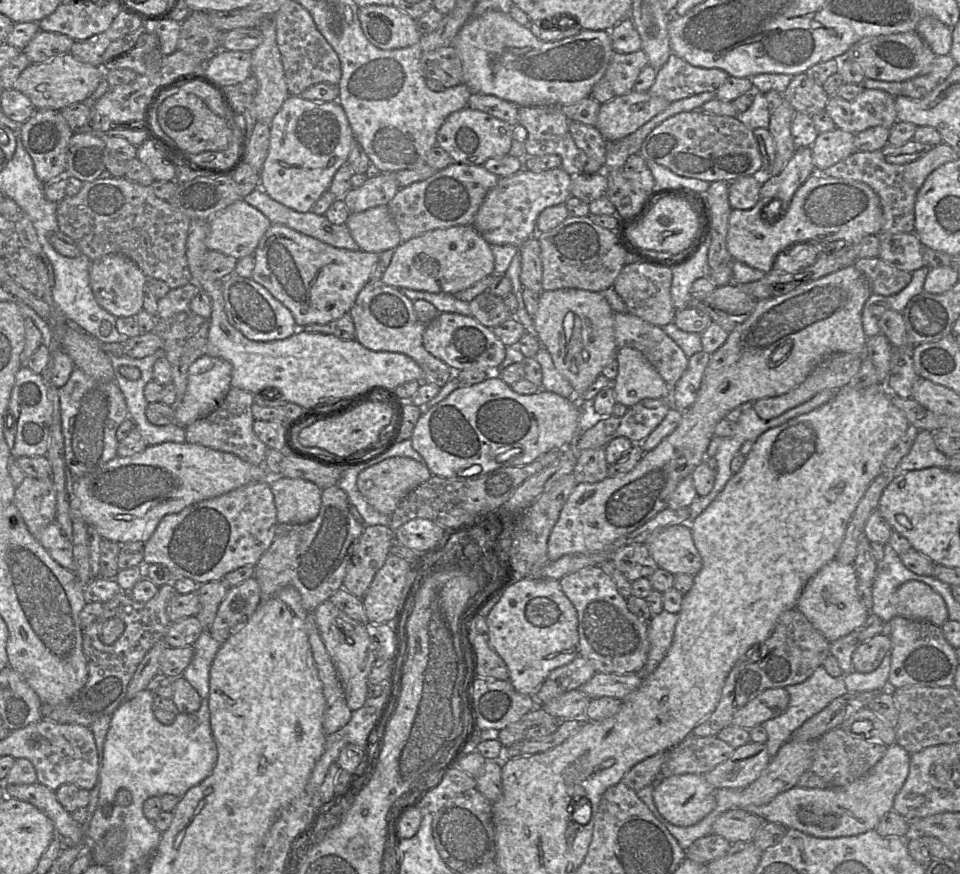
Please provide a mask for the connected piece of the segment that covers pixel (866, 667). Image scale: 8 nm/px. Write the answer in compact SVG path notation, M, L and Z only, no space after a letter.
M878 634L859 643L852 654L853 670L869 673L876 670L884 656L891 654L891 640L889 636Z

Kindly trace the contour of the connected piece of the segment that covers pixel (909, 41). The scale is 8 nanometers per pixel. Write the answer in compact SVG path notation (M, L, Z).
M910 31L863 38L853 44L843 58L858 64L865 79L900 82L929 73L936 54L916 31Z

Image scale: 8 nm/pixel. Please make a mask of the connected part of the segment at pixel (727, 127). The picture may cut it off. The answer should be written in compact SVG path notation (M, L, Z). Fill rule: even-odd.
M701 111L681 112L656 126L641 145L639 154L678 176L708 182L728 183L742 177L759 177L762 160L753 132L736 116L718 116Z

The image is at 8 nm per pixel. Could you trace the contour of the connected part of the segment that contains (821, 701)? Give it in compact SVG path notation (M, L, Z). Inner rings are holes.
M822 665L816 668L813 674L805 681L799 684L787 685L784 688L789 694L789 704L786 710L780 716L761 724L767 732L766 746L771 757L777 754L780 747L791 738L792 733L805 721L823 710L834 699L848 692L844 678L832 677Z

